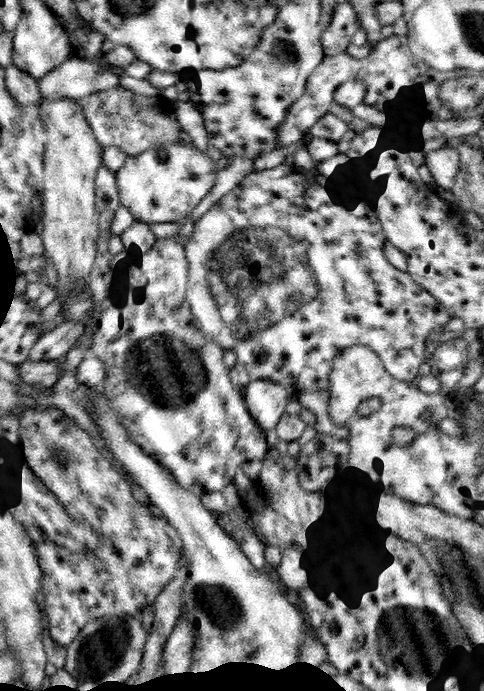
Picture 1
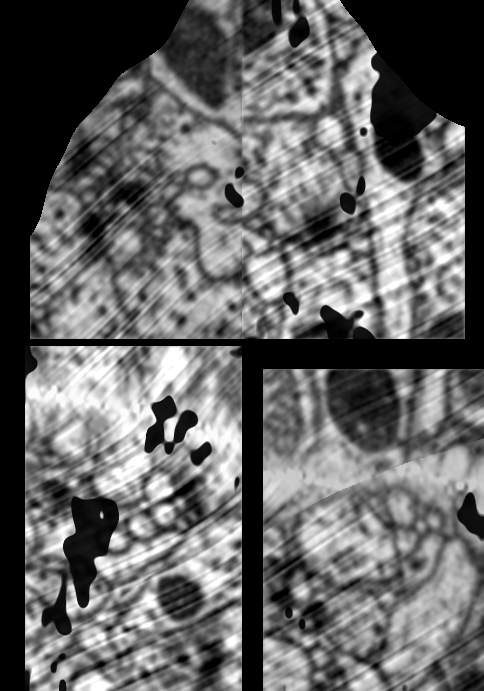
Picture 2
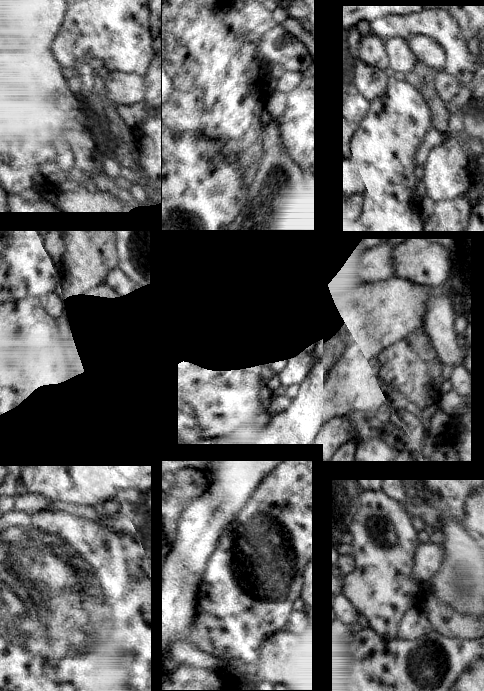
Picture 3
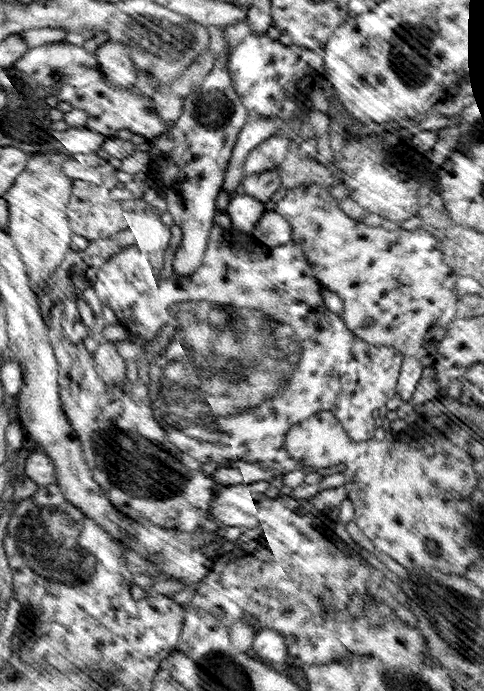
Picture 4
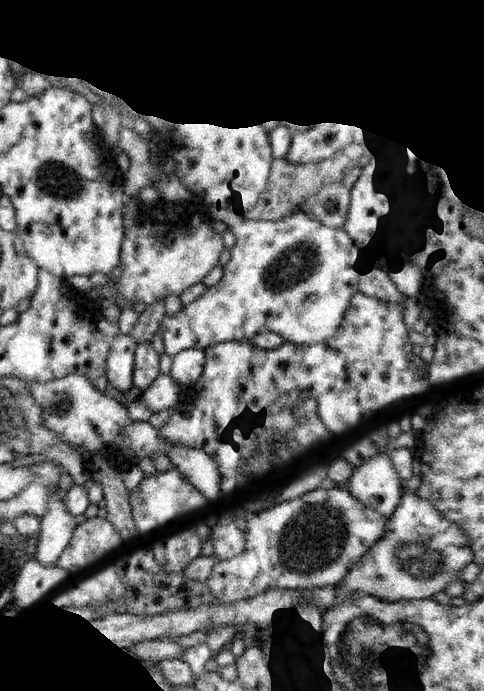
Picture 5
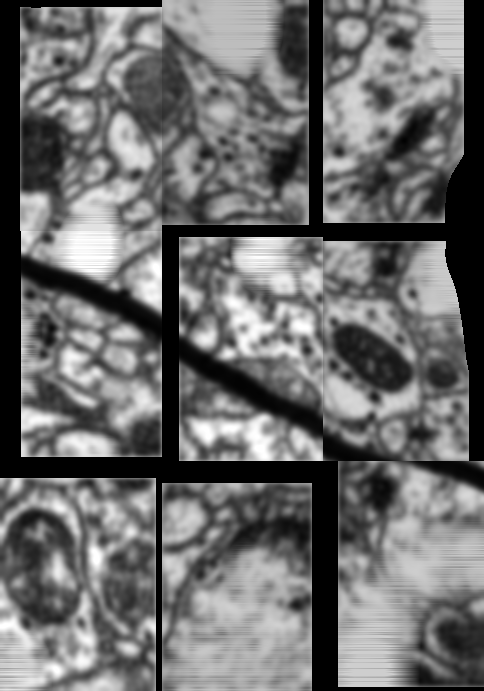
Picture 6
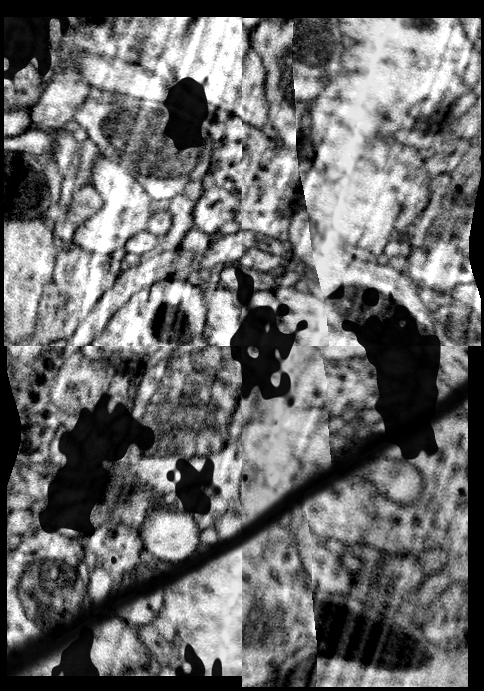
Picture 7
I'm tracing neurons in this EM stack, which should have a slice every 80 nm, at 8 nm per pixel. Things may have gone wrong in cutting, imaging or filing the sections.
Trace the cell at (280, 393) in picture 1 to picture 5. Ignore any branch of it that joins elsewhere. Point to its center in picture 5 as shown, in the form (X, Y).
(376, 486)

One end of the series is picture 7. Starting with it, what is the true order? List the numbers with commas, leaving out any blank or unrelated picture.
7, 6, 5, 4, 3, 2, 1

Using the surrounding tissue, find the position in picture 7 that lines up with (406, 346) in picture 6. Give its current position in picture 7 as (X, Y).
(420, 309)

